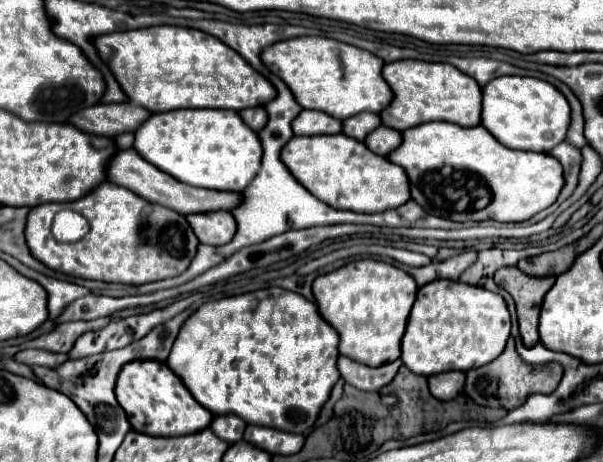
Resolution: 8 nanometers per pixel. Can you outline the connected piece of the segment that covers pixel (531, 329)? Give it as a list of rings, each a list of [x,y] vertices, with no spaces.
[[[503,267],[495,273],[495,283],[515,299],[523,343],[525,347],[533,347],[539,341],[541,303],[553,287],[555,277],[529,277],[517,267]]]

